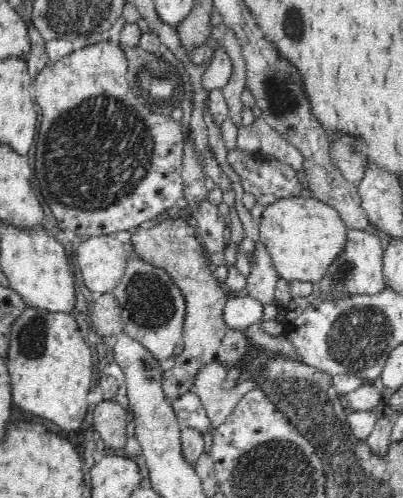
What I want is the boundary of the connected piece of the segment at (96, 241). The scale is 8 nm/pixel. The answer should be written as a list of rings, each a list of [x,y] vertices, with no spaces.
[[[113,235],[85,238],[74,254],[78,279],[91,293],[111,293],[126,271],[127,252]]]

